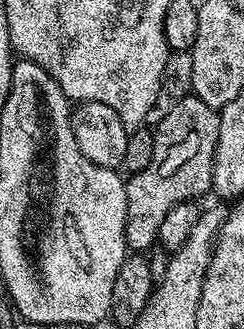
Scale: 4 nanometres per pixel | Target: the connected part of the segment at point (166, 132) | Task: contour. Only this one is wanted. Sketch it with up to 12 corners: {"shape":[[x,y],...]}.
{"shape":[[183,97],[130,174],[125,245],[147,251],[178,205],[212,192],[219,115]]}

